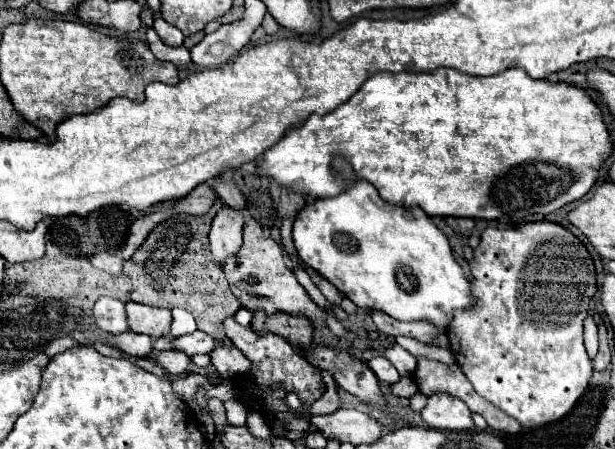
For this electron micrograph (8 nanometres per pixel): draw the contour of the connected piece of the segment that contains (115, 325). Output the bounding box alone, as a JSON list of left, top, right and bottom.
[94,297,129,337]

